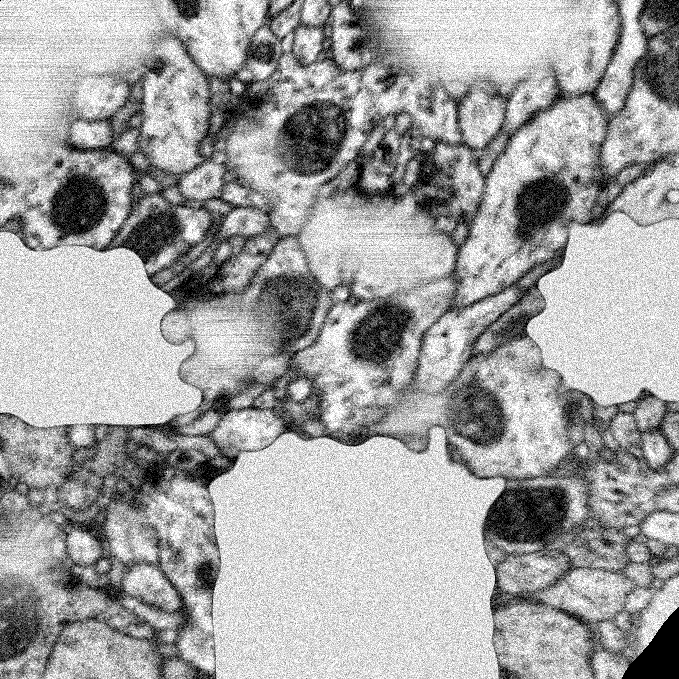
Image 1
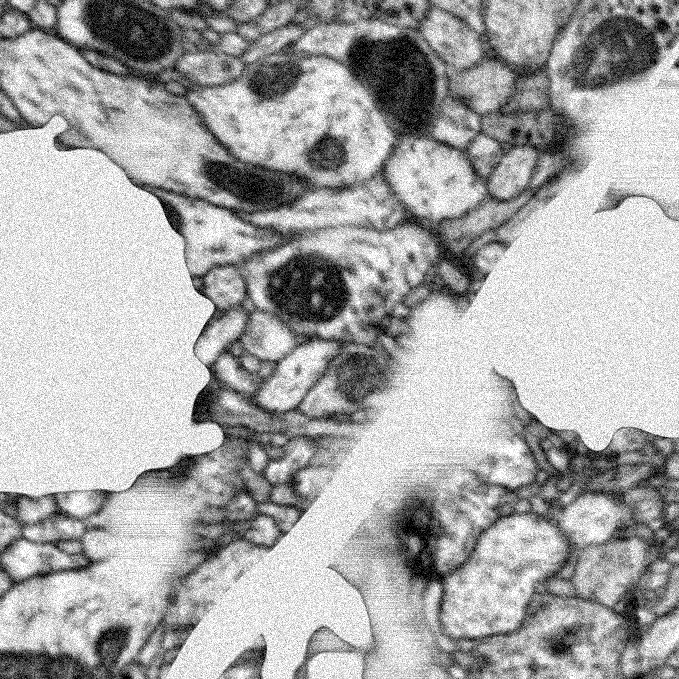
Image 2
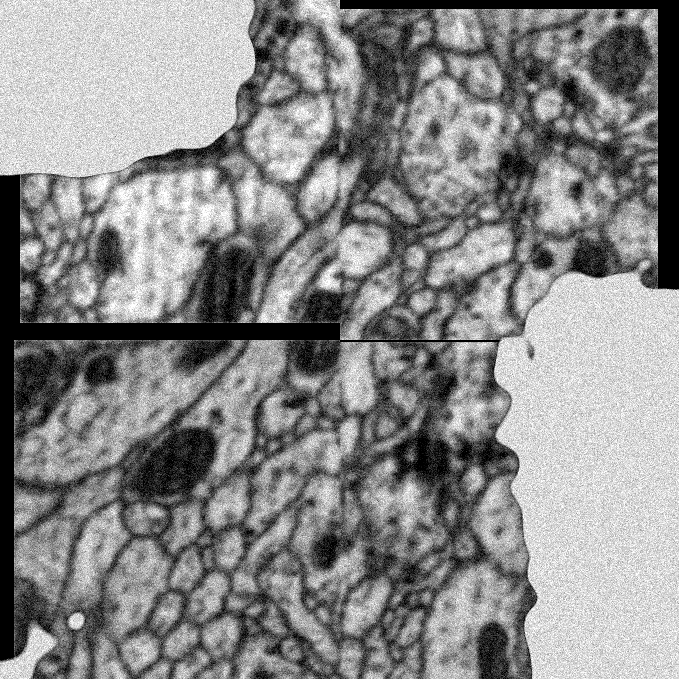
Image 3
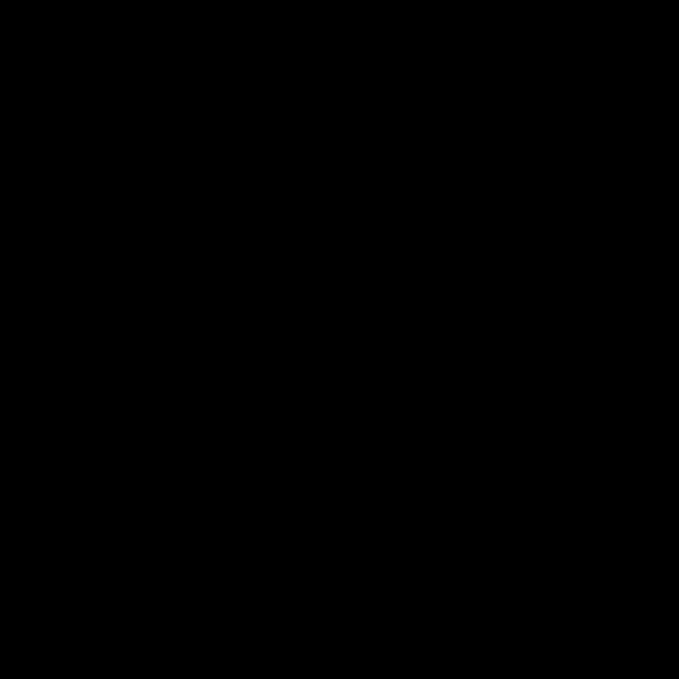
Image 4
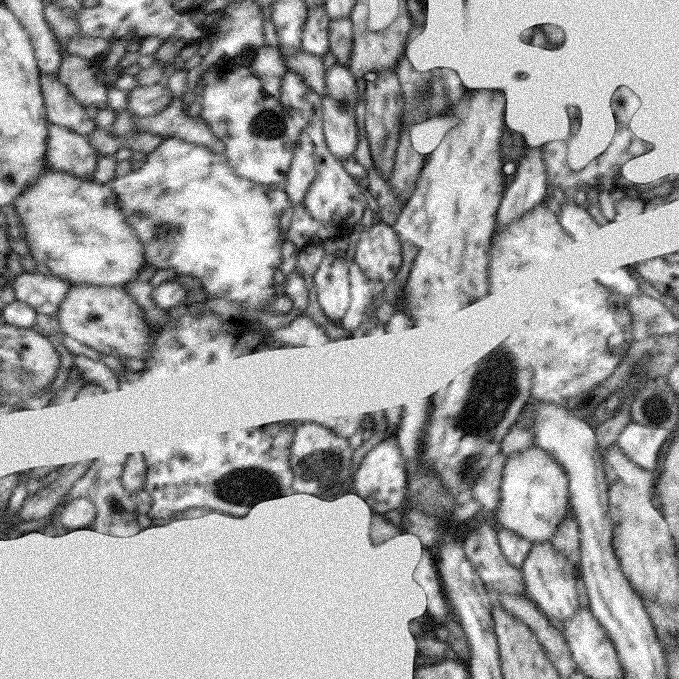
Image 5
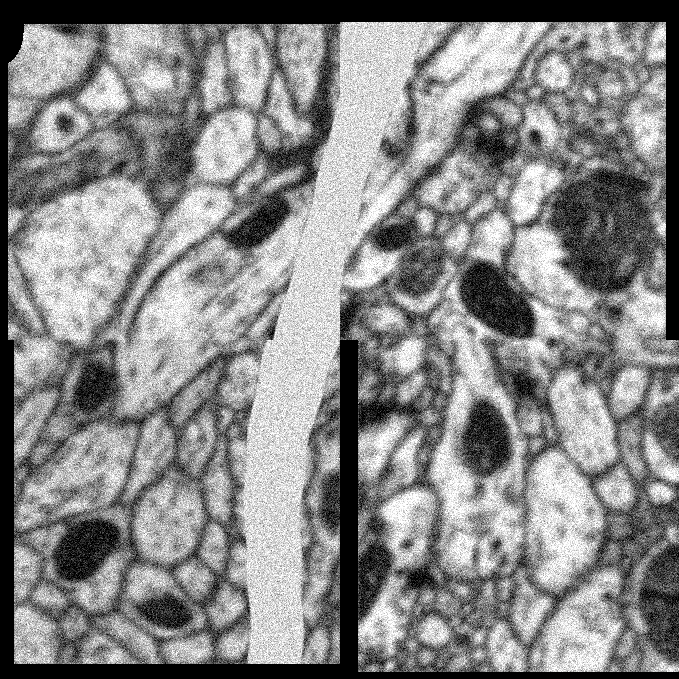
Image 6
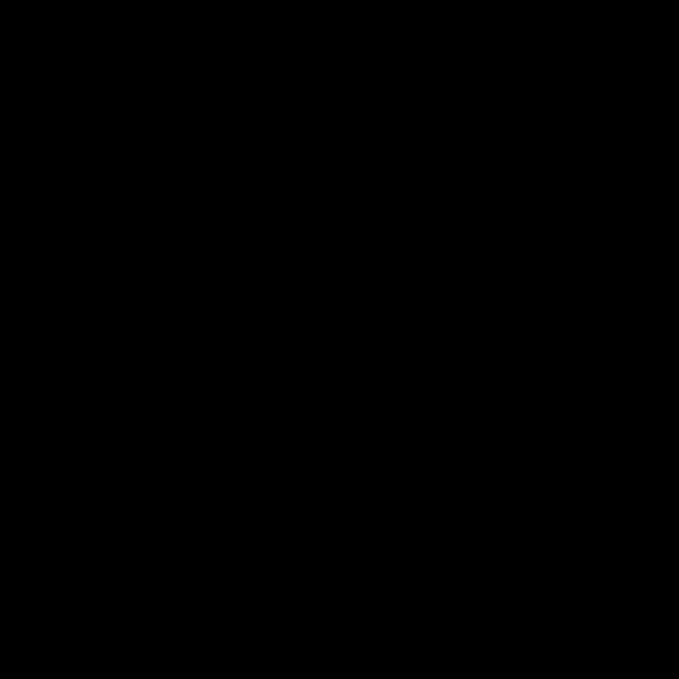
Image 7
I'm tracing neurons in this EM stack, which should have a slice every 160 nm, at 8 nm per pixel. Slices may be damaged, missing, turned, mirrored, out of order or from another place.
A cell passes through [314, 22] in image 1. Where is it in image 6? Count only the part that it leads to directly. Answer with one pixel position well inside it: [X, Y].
[431, 630]

